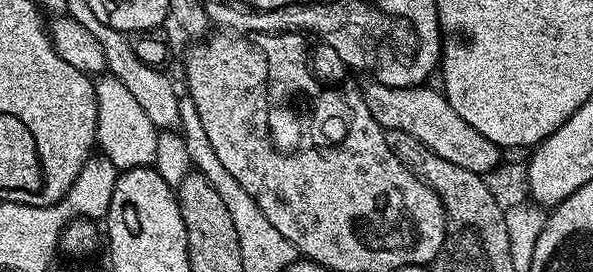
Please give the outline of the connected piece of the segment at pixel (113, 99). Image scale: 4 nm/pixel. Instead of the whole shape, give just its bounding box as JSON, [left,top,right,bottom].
[95,76,158,171]

